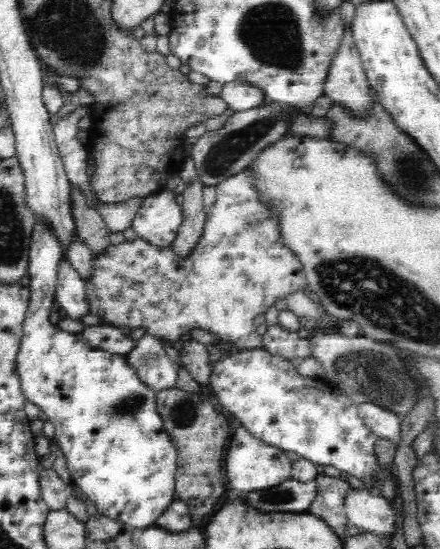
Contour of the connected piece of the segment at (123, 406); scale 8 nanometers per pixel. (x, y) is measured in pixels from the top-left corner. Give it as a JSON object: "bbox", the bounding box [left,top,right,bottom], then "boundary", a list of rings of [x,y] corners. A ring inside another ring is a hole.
{"bbox":[16,220,176,530],"boundary":[[[35,220],[28,261],[32,299],[29,301],[16,357],[22,392],[54,425],[53,439],[65,458],[71,482],[76,483],[80,491],[93,501],[98,513],[131,528],[144,530],[155,527],[157,518],[176,497],[175,446],[156,408],[156,391],[147,388],[139,380],[135,370],[125,361],[125,356],[92,349],[79,333],[66,332],[50,321],[56,302],[57,263],[62,255],[62,245],[56,239],[52,227]]]}

